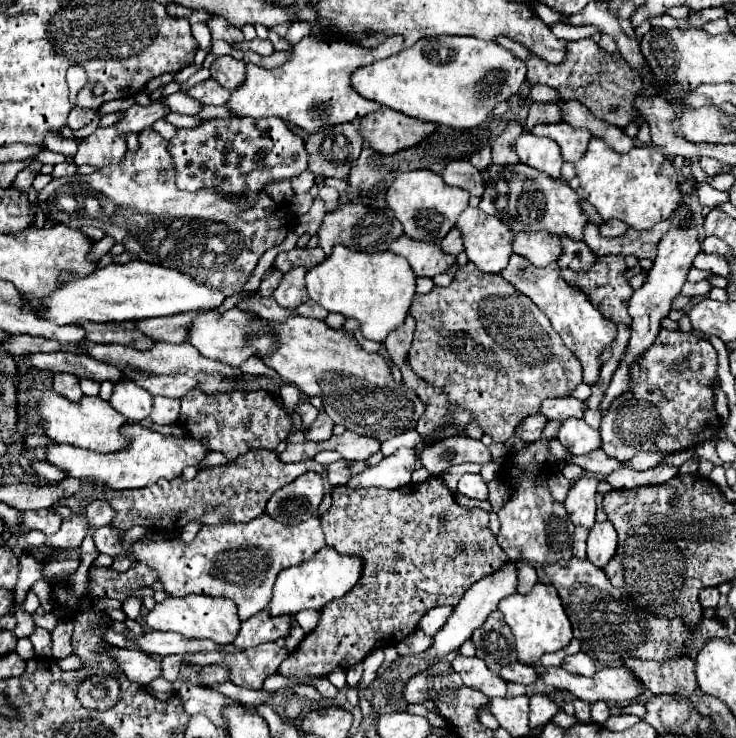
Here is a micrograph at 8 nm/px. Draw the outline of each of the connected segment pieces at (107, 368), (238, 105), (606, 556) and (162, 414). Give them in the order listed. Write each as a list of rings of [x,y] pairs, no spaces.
[[[56,351],[56,353],[34,353],[34,355],[26,355],[26,357],[28,357],[30,369],[46,369],[50,373],[56,373],[56,371],[74,373],[76,377],[84,375],[84,377],[90,377],[94,381],[118,383],[122,379],[122,373],[116,367],[100,363],[88,355]]]
[[[308,35],[292,45],[286,63],[276,69],[262,69],[248,63],[246,79],[230,91],[226,107],[238,117],[280,117],[308,133],[324,125],[350,123],[356,117],[360,119],[380,109],[376,101],[366,101],[350,89],[352,69],[376,63],[398,51],[402,51],[402,37],[390,37],[390,41],[384,41],[376,49],[358,49],[344,41],[314,41],[314,37]]]
[[[610,521],[596,523],[588,535],[588,559],[594,565],[604,567],[606,561],[610,561],[610,557],[614,555],[614,549],[616,549],[614,525]]]
[[[154,397],[154,409],[150,413],[152,423],[158,425],[170,425],[178,419],[178,405],[180,401],[168,399],[168,397]]]

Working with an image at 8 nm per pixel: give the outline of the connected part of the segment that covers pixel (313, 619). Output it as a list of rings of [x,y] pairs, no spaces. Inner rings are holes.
[[[302,611],[302,613],[296,615],[296,621],[298,621],[300,627],[304,629],[304,633],[310,633],[310,631],[316,627],[318,617],[320,617],[318,611]]]

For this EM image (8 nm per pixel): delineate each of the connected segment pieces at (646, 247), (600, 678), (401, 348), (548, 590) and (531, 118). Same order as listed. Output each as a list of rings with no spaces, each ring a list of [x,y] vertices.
[[[670,219],[664,223],[654,225],[652,229],[646,231],[636,231],[636,229],[628,229],[628,233],[624,233],[622,237],[614,237],[614,239],[606,239],[600,235],[598,225],[588,223],[584,227],[584,243],[594,249],[594,253],[598,257],[604,255],[636,255],[638,259],[650,257],[654,259],[656,253],[656,245],[662,237],[662,233],[666,233],[666,229],[670,227]]]
[[[548,667],[540,673],[544,685],[570,691],[574,697],[582,701],[630,701],[638,697],[644,689],[638,685],[630,669],[626,667],[604,667],[596,671],[592,677],[572,675],[562,667]]]
[[[406,317],[404,325],[398,327],[390,337],[386,337],[384,341],[384,347],[392,359],[392,363],[402,369],[404,363],[406,363],[406,355],[412,347],[412,333],[414,333],[414,317]]]
[[[536,583],[530,593],[520,595],[514,593],[498,603],[498,609],[502,611],[508,627],[512,629],[512,635],[516,639],[516,653],[520,663],[534,665],[538,663],[540,655],[554,653],[562,647],[566,647],[572,639],[572,625],[564,613],[562,601],[554,587],[548,587],[544,583]]]
[[[532,103],[528,109],[526,119],[526,131],[530,133],[538,123],[558,123],[560,119],[560,107],[556,103]]]

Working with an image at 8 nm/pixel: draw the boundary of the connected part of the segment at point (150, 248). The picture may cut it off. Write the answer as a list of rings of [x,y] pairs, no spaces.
[[[144,129],[140,133],[140,149],[136,153],[128,151],[118,165],[94,171],[92,175],[54,179],[44,187],[42,199],[48,207],[46,219],[50,219],[52,223],[62,223],[70,229],[82,229],[86,225],[100,227],[106,235],[114,237],[116,243],[122,243],[124,249],[136,255],[140,261],[174,267],[194,277],[206,277],[210,285],[226,289],[226,295],[240,293],[262,253],[274,245],[280,245],[288,233],[288,205],[274,203],[266,193],[260,193],[260,199],[254,203],[254,207],[250,207],[248,211],[240,211],[236,203],[232,203],[216,189],[204,189],[198,193],[180,191],[174,185],[174,169],[166,151],[166,139],[152,129]]]

